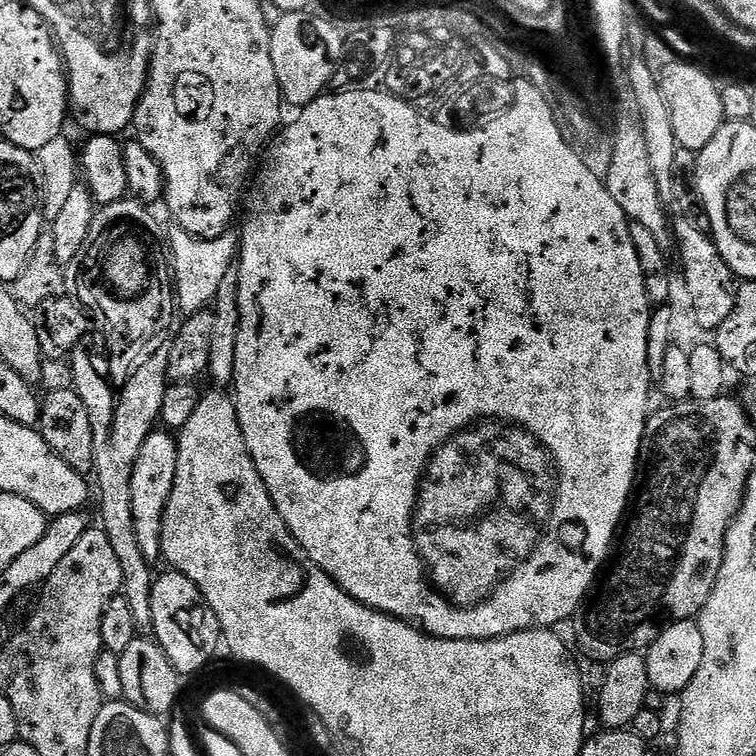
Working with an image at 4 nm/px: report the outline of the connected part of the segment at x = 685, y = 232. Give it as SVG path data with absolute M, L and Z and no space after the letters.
M676 216L674 220L674 244L678 252L680 248L680 264L684 267L682 275L694 297L695 316L698 317L699 325L711 334L715 333L716 328L726 322L730 310L734 310L738 278L732 273L730 266L726 266L726 258L718 254L718 246L711 235L698 230L698 226L686 222L686 218L681 216Z

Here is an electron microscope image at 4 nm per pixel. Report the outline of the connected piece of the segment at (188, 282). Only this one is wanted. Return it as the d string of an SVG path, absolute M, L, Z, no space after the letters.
M179 230L173 231L173 236L170 236L170 267L174 277L174 289L175 289L175 299L178 301L178 308L181 313L191 314L193 312L205 311L213 303L215 295L218 294L218 286L221 285L222 278L225 277L226 272L233 267L234 261L238 256L238 236L235 231L229 230L224 232L218 238L213 240L200 240L196 236L191 236L189 232L181 232Z

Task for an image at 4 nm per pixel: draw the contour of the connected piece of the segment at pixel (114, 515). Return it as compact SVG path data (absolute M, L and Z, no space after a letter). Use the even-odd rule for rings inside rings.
M77 350L70 357L72 369L72 384L77 394L86 402L86 410L90 410L90 426L94 426L94 466L92 472L96 476L94 488L100 491L100 520L99 527L104 529L106 538L110 538L110 547L118 562L122 565L124 587L122 594L126 602L130 602L130 611L134 614L134 626L137 633L152 632L152 581L154 579L153 565L142 554L138 546L138 538L134 534L134 509L132 509L130 481L134 475L134 461L138 459L138 450L142 450L142 442L157 427L162 410L162 398L168 374L168 366L154 368L152 360L144 364L142 372L130 382L120 410L112 408L110 392L96 378L88 378L88 368L82 368L82 350ZM88 382L92 386L86 386Z

